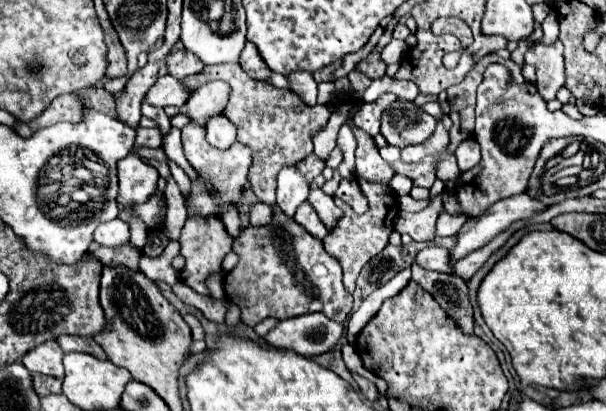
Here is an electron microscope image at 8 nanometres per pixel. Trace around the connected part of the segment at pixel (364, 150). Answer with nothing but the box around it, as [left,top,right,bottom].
[324,128,398,292]

